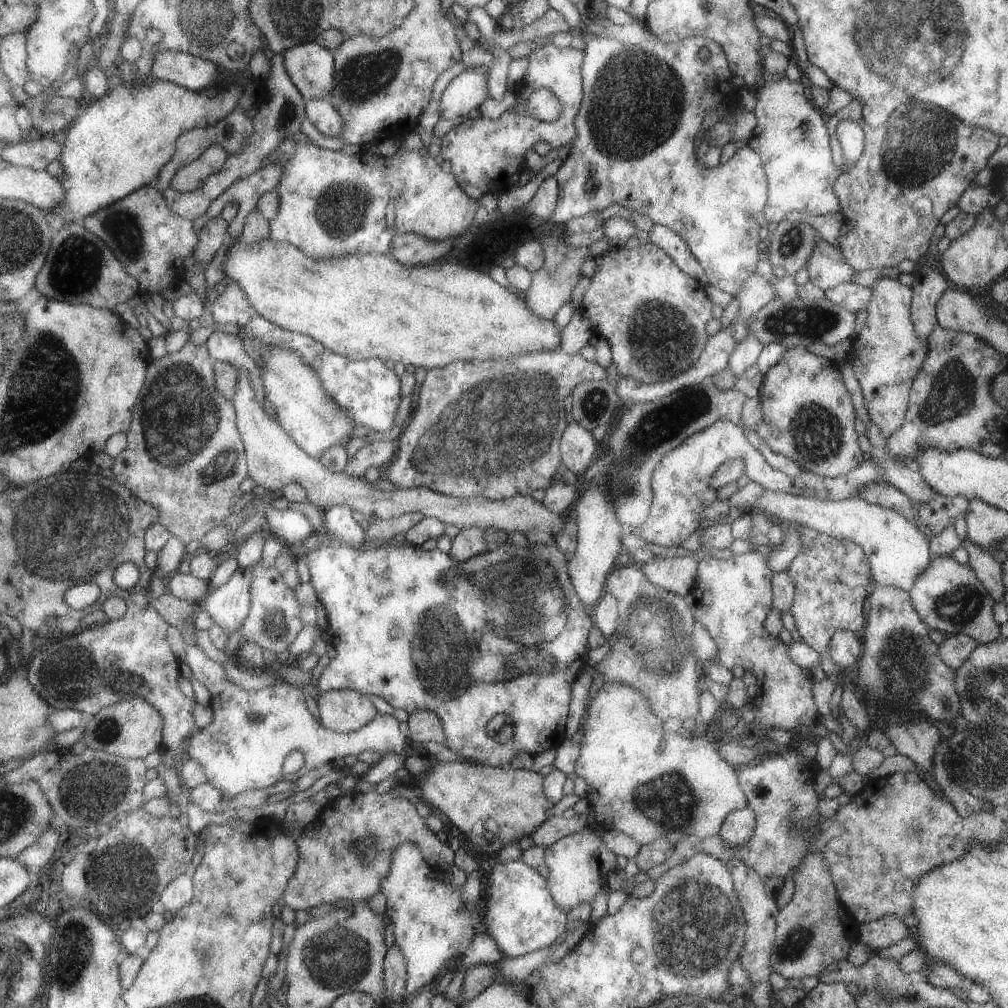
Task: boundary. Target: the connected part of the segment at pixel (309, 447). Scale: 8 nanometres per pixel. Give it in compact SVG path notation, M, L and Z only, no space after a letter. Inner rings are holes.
M272 347L263 358L261 373L263 374L267 399L277 410L277 419L286 429L286 432L291 434L292 438L295 438L295 441L310 456L322 459L335 444L346 446L343 443L346 443L350 434L356 430L357 422L346 409L335 402L330 393L327 394L318 371L310 366L310 363L300 353L282 347Z

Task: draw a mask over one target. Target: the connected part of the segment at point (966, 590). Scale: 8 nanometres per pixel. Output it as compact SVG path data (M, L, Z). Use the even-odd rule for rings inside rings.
M949 555L934 556L908 591L910 602L922 620L947 636L963 634L986 644L1002 636L993 615L995 600L969 565L959 564Z

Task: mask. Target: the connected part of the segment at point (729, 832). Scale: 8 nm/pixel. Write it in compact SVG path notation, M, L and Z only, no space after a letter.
M748 806L733 810L724 820L719 830L722 843L728 847L745 846L755 827L756 813Z

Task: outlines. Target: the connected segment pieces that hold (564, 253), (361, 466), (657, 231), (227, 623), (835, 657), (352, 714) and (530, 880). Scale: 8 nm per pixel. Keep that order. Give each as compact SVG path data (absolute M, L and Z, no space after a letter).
M546 235L539 242L543 250L543 265L531 273L530 286L525 290L529 309L543 319L552 319L561 306L570 302L572 290L577 286L582 273L582 264L590 258L589 247L571 247L563 243L563 236Z
M388 435L385 440L368 443L348 460L344 471L352 476L362 478L371 466L386 470L397 457L399 451L399 444L394 444L395 441L397 441L396 436Z
M654 225L649 232L648 241L667 252L682 272L694 277L703 285L706 283L705 270L678 233L665 226Z
M240 566L221 587L199 604L210 612L215 624L225 626L231 634L242 626L251 613L254 575L250 567Z
M841 630L836 632L829 640L827 653L832 656L832 660L840 666L842 670L850 668L852 664L857 664L863 653L863 643L859 634Z
M354 689L328 691L317 701L321 721L341 733L359 731L381 714L370 695Z
M498 860L492 866L492 874L485 878L482 894L486 896L486 928L504 956L515 958L528 952L549 947L560 934L566 931L566 914L550 896L547 880L538 874L534 867L529 867L522 861L510 861L506 864Z

